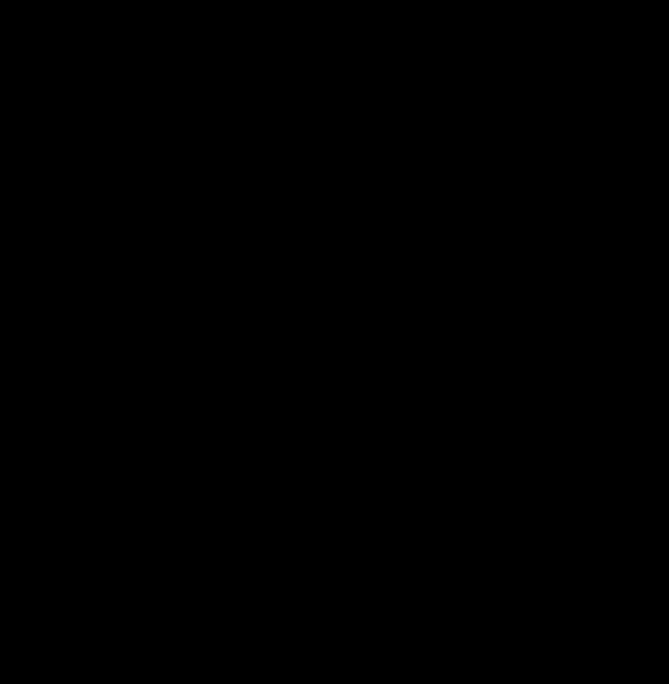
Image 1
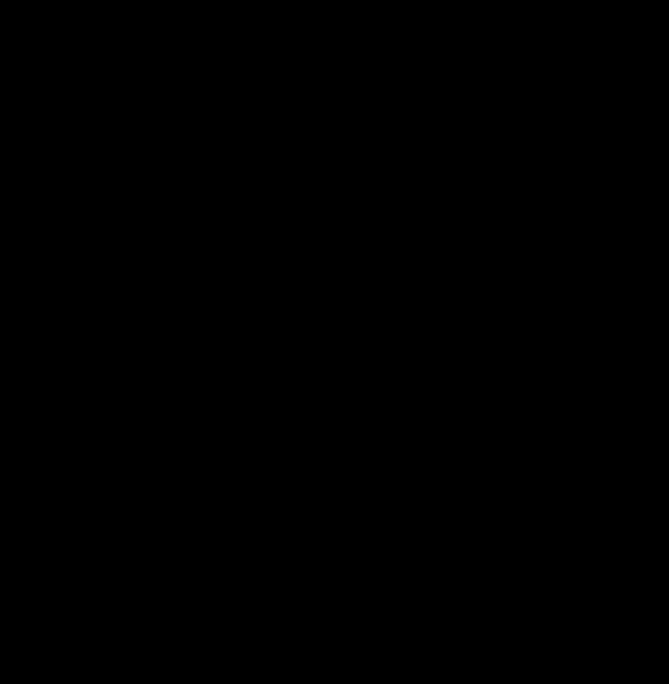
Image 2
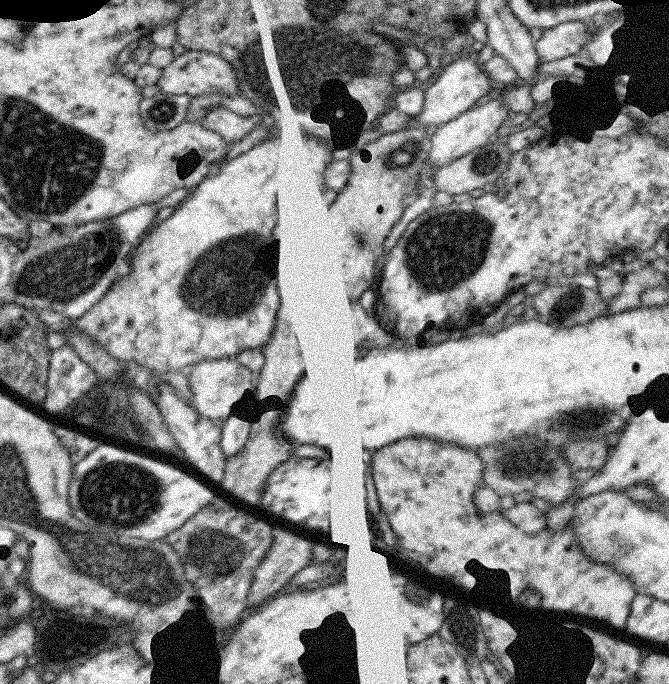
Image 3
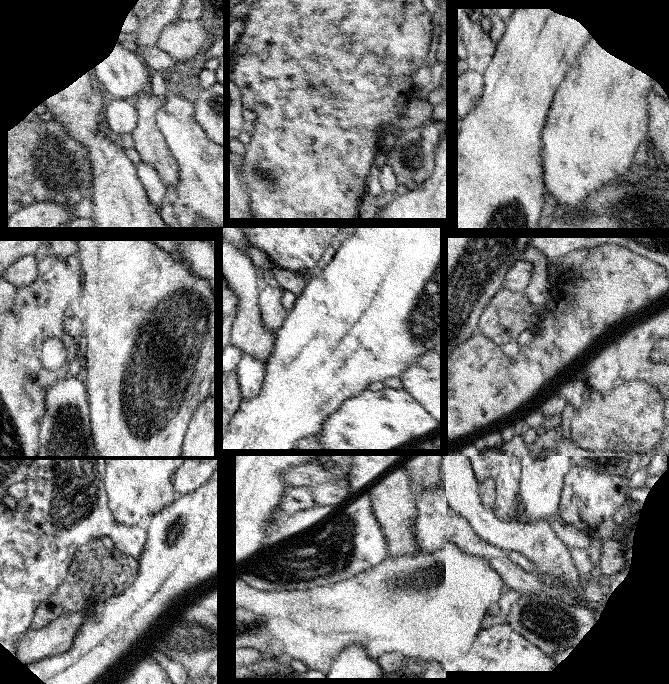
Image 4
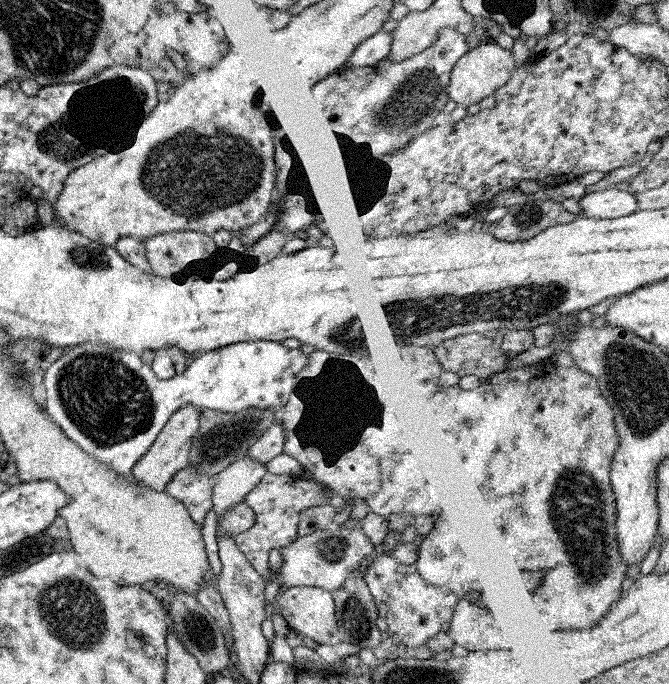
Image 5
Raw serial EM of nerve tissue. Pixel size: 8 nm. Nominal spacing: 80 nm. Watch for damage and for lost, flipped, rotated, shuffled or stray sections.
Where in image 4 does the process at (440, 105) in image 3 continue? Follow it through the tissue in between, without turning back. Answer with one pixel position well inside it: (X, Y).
(124, 75)

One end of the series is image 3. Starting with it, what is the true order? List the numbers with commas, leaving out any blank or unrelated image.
3, 4, 5

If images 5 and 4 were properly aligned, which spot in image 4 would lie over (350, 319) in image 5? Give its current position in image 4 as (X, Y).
(395, 329)

